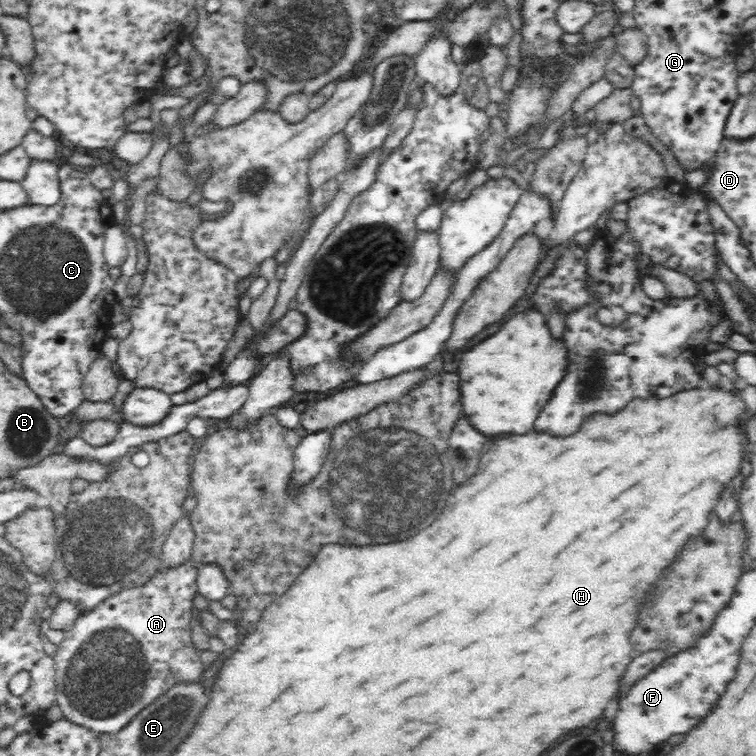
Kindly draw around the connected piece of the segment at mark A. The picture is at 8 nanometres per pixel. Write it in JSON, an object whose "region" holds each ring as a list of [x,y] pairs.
{"region":[[[186,559],[177,565],[164,565],[155,571],[152,578],[149,578],[142,586],[124,587],[121,591],[102,599],[102,602],[99,602],[98,606],[81,613],[71,626],[71,629],[65,632],[65,638],[60,642],[56,654],[53,656],[56,665],[57,704],[65,720],[79,726],[79,728],[91,730],[91,732],[98,735],[115,733],[123,726],[126,726],[127,722],[130,722],[130,719],[134,718],[144,707],[152,704],[152,702],[156,702],[157,698],[162,696],[164,691],[167,691],[174,683],[202,679],[203,667],[202,663],[200,663],[200,654],[198,654],[198,649],[196,649],[194,640],[192,640],[192,620],[197,615],[192,600],[199,593],[198,585],[196,584],[196,580],[198,580],[198,568],[199,564],[196,564],[191,559]]]}

